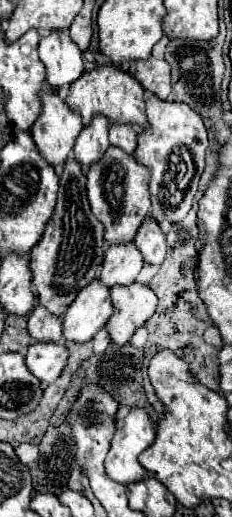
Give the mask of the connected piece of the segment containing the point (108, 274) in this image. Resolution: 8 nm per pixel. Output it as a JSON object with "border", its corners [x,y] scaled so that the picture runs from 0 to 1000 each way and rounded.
{"border":[[[578,468],[543,476],[491,476],[491,480],[466,480],[448,491],[422,542],[466,557],[552,553],[586,542],[612,515],[621,515],[612,495],[595,495],[595,480],[578,480]]]}

